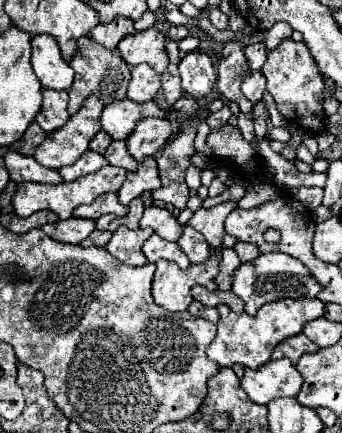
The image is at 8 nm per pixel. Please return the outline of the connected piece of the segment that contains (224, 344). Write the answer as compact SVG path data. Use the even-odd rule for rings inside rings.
M282 299L282 301L274 301L274 303L260 307L254 317L250 317L246 313L238 315L234 311L230 311L230 307L226 307L226 305L218 305L218 313L220 313L220 321L216 323L218 335L206 349L206 355L212 361L216 361L220 367L232 367L232 365L240 363L244 367L258 369L266 361L270 361L270 355L278 343L302 333L306 323L310 323L318 317L324 317L326 307L318 299L302 299L302 301Z

